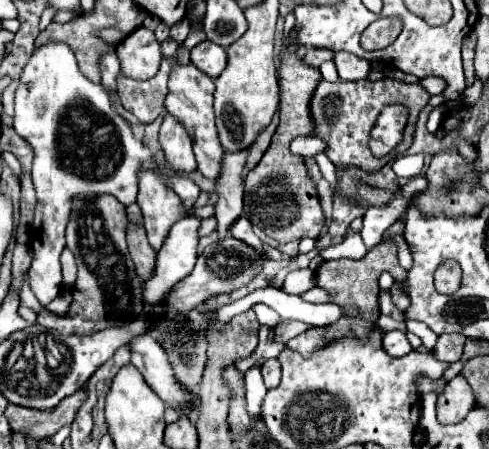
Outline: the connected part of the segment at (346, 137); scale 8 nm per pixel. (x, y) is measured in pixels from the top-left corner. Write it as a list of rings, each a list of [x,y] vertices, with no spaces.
[[[380,79],[380,81],[320,81],[314,97],[312,97],[312,119],[316,123],[316,135],[328,141],[328,159],[338,167],[360,167],[362,171],[376,173],[380,171],[386,163],[394,161],[398,155],[402,155],[410,145],[404,139],[398,149],[394,149],[390,155],[378,159],[370,155],[368,149],[368,137],[370,131],[380,115],[380,109],[388,103],[404,103],[410,107],[410,119],[416,119],[418,113],[428,105],[430,93],[420,85],[408,85],[396,79]]]

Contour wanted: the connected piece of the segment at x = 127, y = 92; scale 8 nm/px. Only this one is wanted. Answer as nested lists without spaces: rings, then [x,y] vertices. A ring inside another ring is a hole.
[[[162,61],[160,71],[148,81],[128,79],[124,73],[118,73],[118,97],[124,109],[132,111],[142,123],[152,123],[158,115],[164,113],[166,83],[170,73],[170,61]]]

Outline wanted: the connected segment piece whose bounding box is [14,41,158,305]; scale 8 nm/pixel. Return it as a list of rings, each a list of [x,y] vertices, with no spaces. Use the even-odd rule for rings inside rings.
[[[52,41],[36,47],[30,61],[26,63],[22,77],[18,81],[16,99],[14,99],[14,129],[26,139],[34,149],[32,163],[32,181],[36,189],[36,215],[32,223],[32,265],[30,265],[30,285],[42,305],[48,305],[60,291],[62,271],[60,271],[60,253],[66,247],[64,231],[68,225],[68,215],[72,215],[72,199],[78,195],[96,197],[96,195],[114,195],[122,205],[130,205],[138,195],[138,175],[140,171],[158,173],[156,159],[152,151],[134,137],[132,127],[114,111],[108,93],[100,83],[92,83],[84,77],[78,67],[78,61],[72,49],[66,43]]]

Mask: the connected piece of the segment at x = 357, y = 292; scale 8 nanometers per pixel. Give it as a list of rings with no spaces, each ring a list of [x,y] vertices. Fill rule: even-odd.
[[[380,243],[370,249],[362,259],[336,259],[324,261],[316,273],[316,287],[324,289],[330,295],[330,303],[336,303],[344,309],[348,317],[362,317],[370,323],[376,323],[380,317],[378,311],[378,277],[382,271],[390,271],[396,282],[402,283],[407,271],[398,263],[398,249],[392,243]]]

